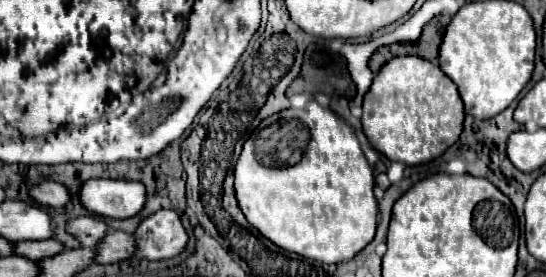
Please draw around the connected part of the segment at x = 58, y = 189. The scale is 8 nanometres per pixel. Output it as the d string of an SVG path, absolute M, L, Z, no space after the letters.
M44 181L36 187L32 187L30 193L38 205L46 205L46 207L64 207L72 201L70 189L56 181Z

